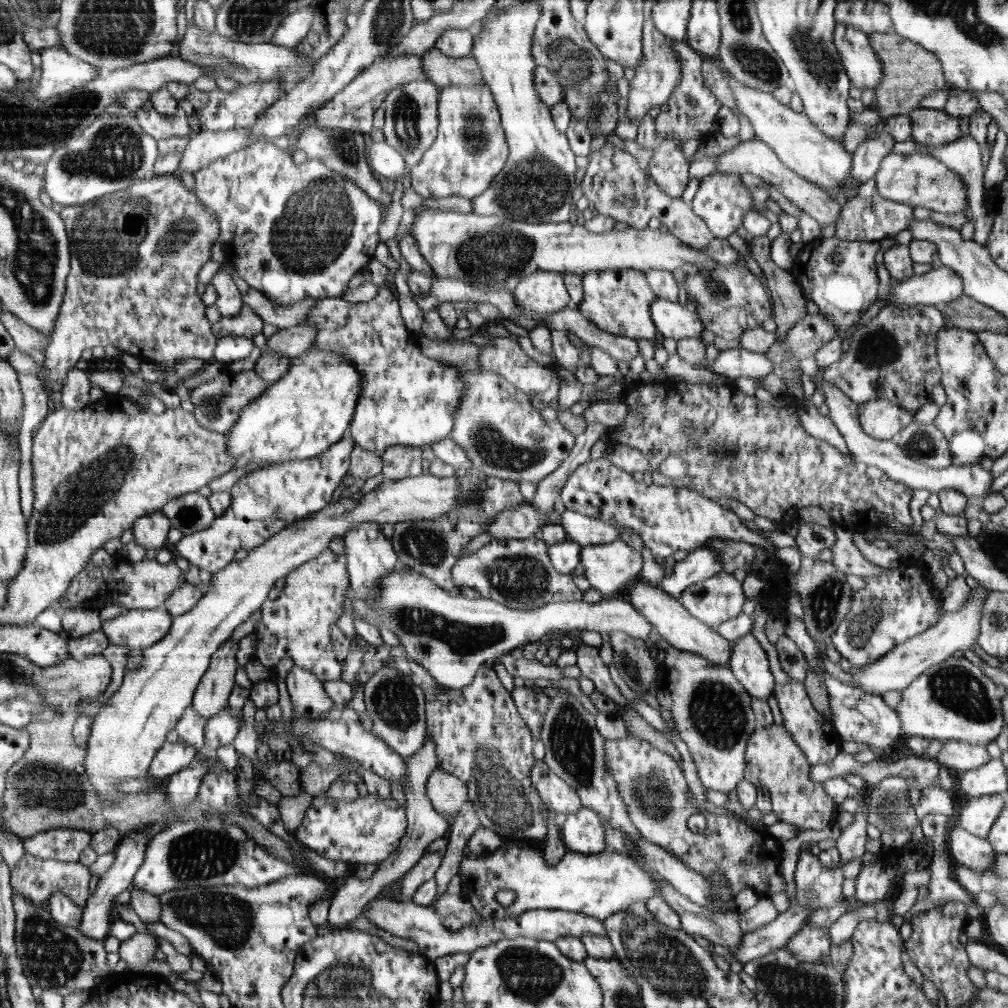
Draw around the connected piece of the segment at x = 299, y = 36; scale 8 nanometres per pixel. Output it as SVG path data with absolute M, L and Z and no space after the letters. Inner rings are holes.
M310 6L300 8L282 21L282 26L275 32L271 43L294 49L308 34L314 19L314 9Z

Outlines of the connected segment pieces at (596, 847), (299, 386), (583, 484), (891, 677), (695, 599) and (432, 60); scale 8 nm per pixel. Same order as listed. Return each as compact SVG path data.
M582 806L580 810L568 813L561 834L568 850L584 854L607 851L602 819L588 807Z
M310 349L290 360L288 372L262 396L248 404L227 436L235 464L259 462L262 467L323 455L347 436L354 420L363 375L339 353Z
M607 458L590 459L581 464L564 483L560 498L566 509L632 530L660 561L679 550L691 552L712 536L731 542L744 541L756 548L760 546L771 559L778 552L778 547L748 529L735 513L698 490L690 489L684 483L669 486L652 483L648 486L643 480L636 481L631 473L624 472Z
M979 585L979 587L971 591L969 599L960 611L943 611L940 621L936 625L917 636L908 638L906 642L898 644L884 658L880 658L874 664L868 664L868 668L866 666L858 668L858 672L853 672L853 674L854 681L860 685L860 690L864 694L880 697L888 691L901 692L912 684L918 676L926 672L930 666L948 660L948 658L953 657L956 651L974 651L978 636L980 636L981 606L988 591L990 590Z
M723 570L688 586L681 594L681 604L703 624L720 627L742 612L744 606L742 582Z
M435 47L427 50L423 56L424 78L437 87L448 85L474 86L483 82L483 72L478 61L470 57L452 58L442 54Z

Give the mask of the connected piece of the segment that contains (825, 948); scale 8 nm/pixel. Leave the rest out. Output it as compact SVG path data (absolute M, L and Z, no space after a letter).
M804 925L788 942L789 954L799 961L814 963L831 954L831 936L828 927Z

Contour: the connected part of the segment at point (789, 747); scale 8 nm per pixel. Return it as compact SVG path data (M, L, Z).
M784 725L755 729L747 743L746 762L746 779L750 784L768 790L773 813L780 821L788 821L801 830L822 830L834 824L835 802L822 783L810 780L810 762Z

